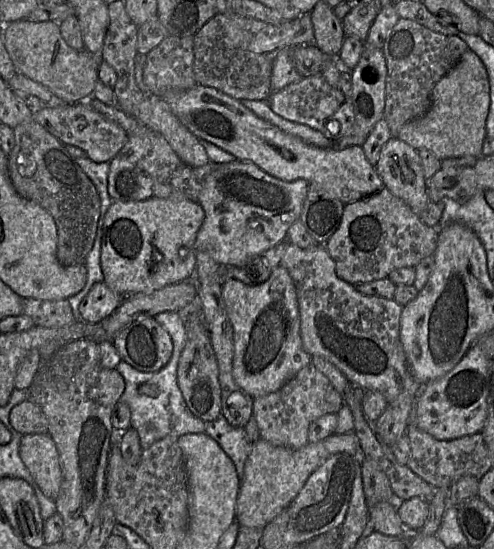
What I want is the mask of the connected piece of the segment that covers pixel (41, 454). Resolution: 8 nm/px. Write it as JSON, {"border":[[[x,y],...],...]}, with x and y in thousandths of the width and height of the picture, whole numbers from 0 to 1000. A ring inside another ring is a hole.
{"border":[[[47,792],[38,831],[73,885],[95,907],[111,911],[126,878],[126,858],[117,820],[101,792]]]}

